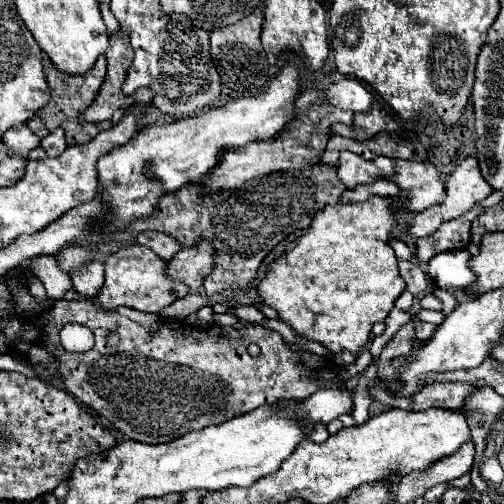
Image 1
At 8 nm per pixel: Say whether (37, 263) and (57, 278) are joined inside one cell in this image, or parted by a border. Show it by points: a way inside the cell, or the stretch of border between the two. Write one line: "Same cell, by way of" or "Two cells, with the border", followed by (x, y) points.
Same cell, by way of (48, 270)

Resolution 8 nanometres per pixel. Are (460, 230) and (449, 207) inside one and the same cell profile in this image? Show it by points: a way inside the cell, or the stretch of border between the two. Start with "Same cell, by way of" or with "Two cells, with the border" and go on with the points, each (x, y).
Two cells, with the border (417, 239), (433, 234), (444, 222), (459, 218), (462, 214), (467, 213), (472, 206), (480, 203)

